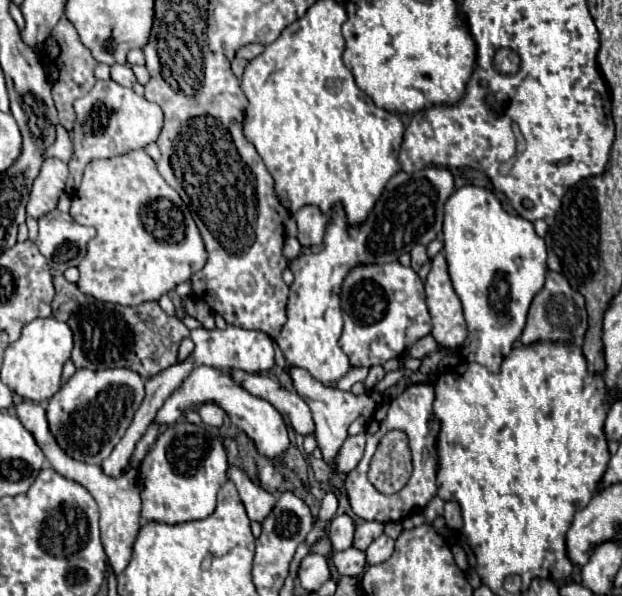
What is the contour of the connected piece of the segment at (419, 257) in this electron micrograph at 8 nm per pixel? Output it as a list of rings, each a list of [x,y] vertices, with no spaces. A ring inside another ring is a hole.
[[[414,246],[414,248],[412,248],[412,252],[410,252],[410,256],[412,256],[412,268],[414,268],[416,272],[420,270],[420,266],[422,266],[422,264],[426,264],[426,262],[428,262],[426,246]]]

